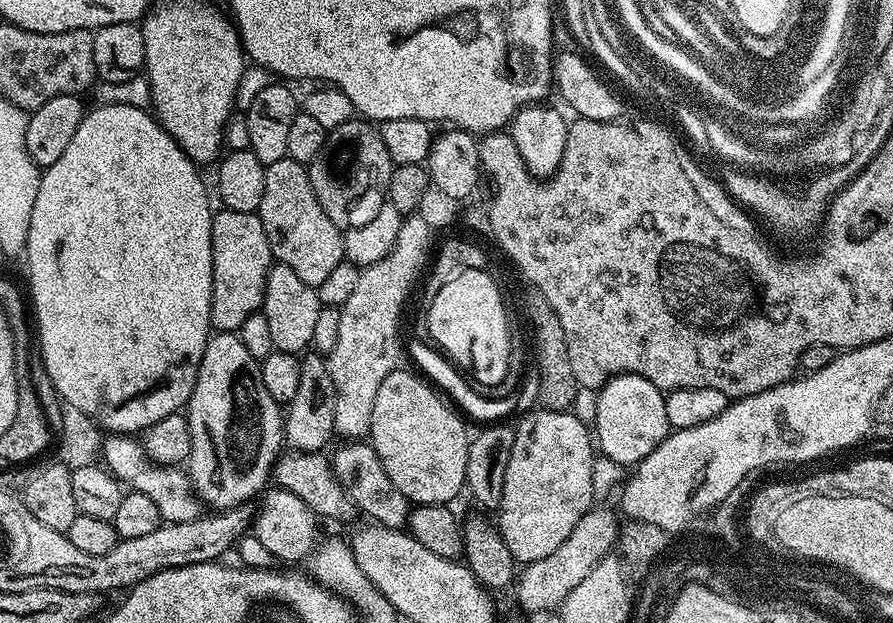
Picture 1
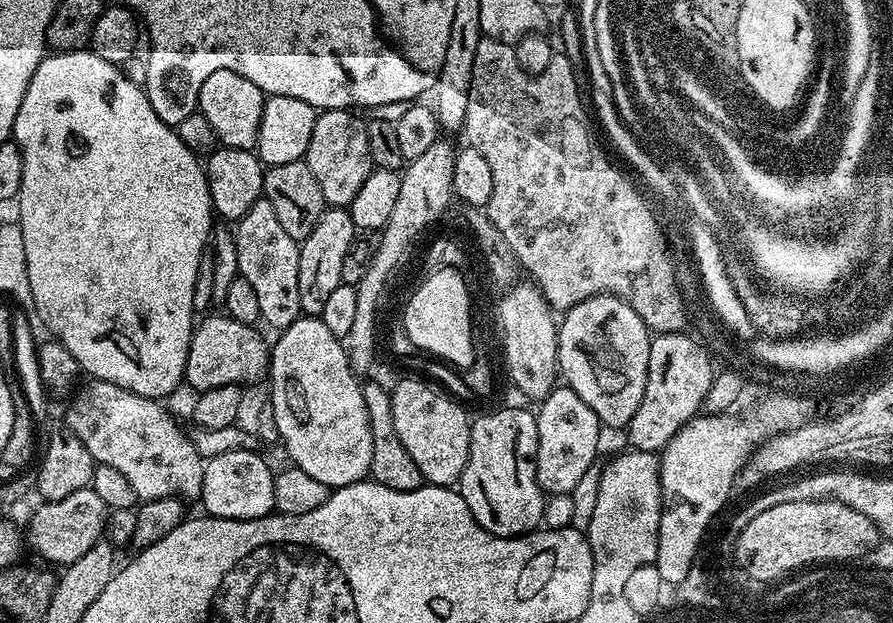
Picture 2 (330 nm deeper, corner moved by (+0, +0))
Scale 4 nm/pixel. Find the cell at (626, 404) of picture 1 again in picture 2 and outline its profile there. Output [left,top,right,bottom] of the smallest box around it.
[556,296,652,429]

